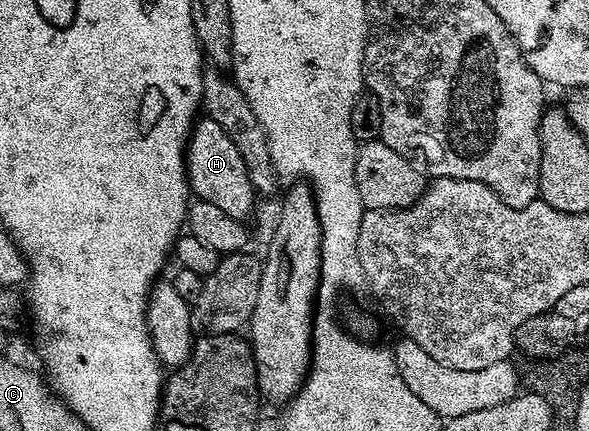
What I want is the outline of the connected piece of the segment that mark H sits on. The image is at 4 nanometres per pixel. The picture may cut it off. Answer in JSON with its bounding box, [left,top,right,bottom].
[184,116,256,220]

